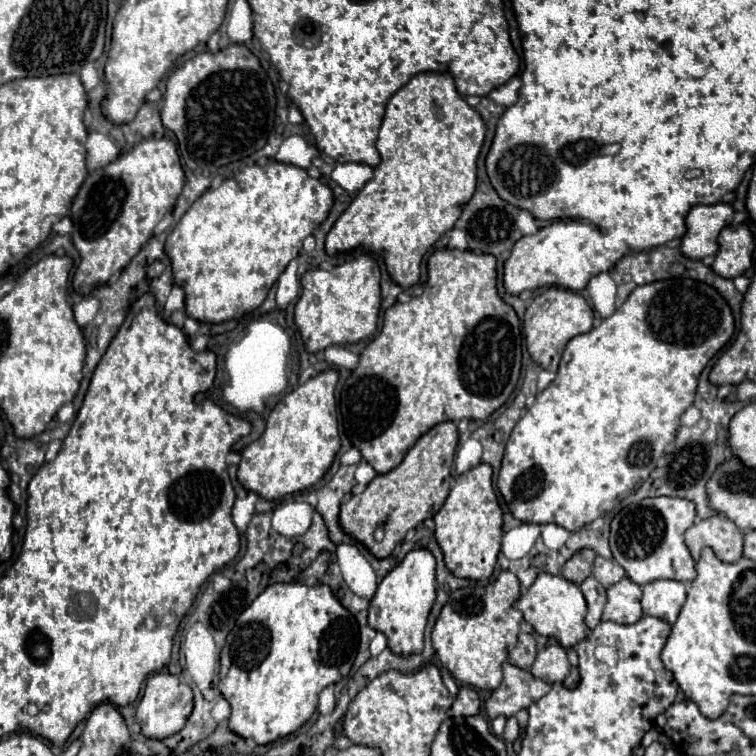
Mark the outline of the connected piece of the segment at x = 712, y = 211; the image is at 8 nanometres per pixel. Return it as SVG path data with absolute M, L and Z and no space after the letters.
M718 202L712 206L698 204L686 216L688 230L682 236L682 254L692 260L702 260L718 252L718 234L732 220L734 208Z

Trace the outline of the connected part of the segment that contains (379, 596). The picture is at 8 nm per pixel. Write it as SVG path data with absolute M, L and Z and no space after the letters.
M418 548L418 550L410 550L404 560L390 570L384 580L378 584L376 594L370 600L370 608L368 608L368 624L374 630L380 630L384 634L392 634L392 632L406 632L410 638L410 652L420 652L424 646L424 628L426 628L426 618L430 614L430 608L436 600L436 576L434 576L434 568L436 568L436 558L432 556L430 550L426 548Z

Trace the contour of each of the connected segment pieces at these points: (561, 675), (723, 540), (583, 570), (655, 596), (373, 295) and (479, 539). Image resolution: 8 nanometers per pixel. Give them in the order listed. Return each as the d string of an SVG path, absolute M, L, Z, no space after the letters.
M548 644L536 654L536 660L532 664L532 674L540 680L546 680L548 684L562 682L570 672L570 662L566 656L566 650L560 644Z
M716 514L692 524L686 530L684 540L694 560L698 560L700 550L708 546L722 562L736 562L742 558L742 536L744 534L736 528L734 522L722 514Z
M582 548L578 550L566 564L564 564L564 570L562 570L562 576L570 582L582 582L584 578L588 578L592 574L592 562L596 558L596 552L594 550L588 550L588 548Z
M654 580L642 586L642 610L646 616L662 618L674 624L686 600L686 584L678 580Z
M360 254L332 270L308 270L300 282L302 294L294 320L308 352L320 352L332 344L354 344L376 332L382 302L380 266L370 254Z
M478 464L478 468L456 476L444 506L434 516L434 522L434 534L444 552L444 562L448 570L460 578L490 578L502 542L502 508L492 486L492 466Z

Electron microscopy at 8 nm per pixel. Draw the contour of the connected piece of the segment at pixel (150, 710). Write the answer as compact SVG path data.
M156 672L152 676L148 676L146 680L146 688L144 688L144 696L140 700L140 704L136 706L136 722L140 724L140 730L146 738L168 738L176 732L182 730L182 726L186 724L190 712L192 712L192 690L188 684L182 684L176 676L166 674L166 672Z

